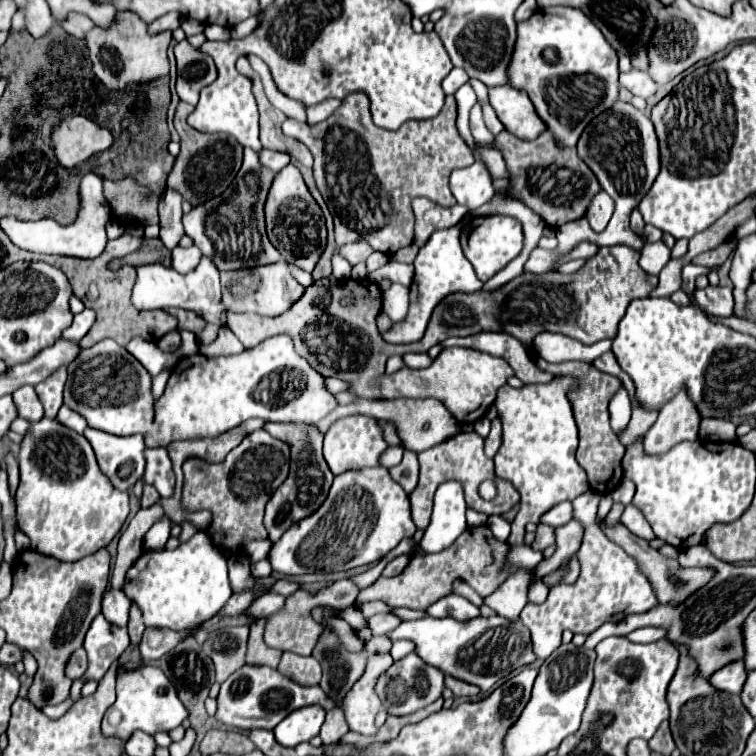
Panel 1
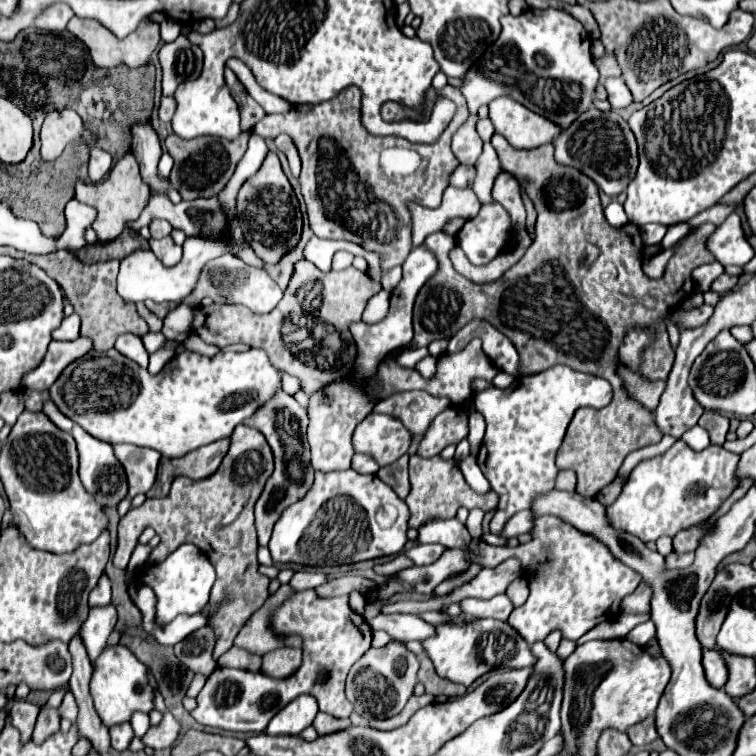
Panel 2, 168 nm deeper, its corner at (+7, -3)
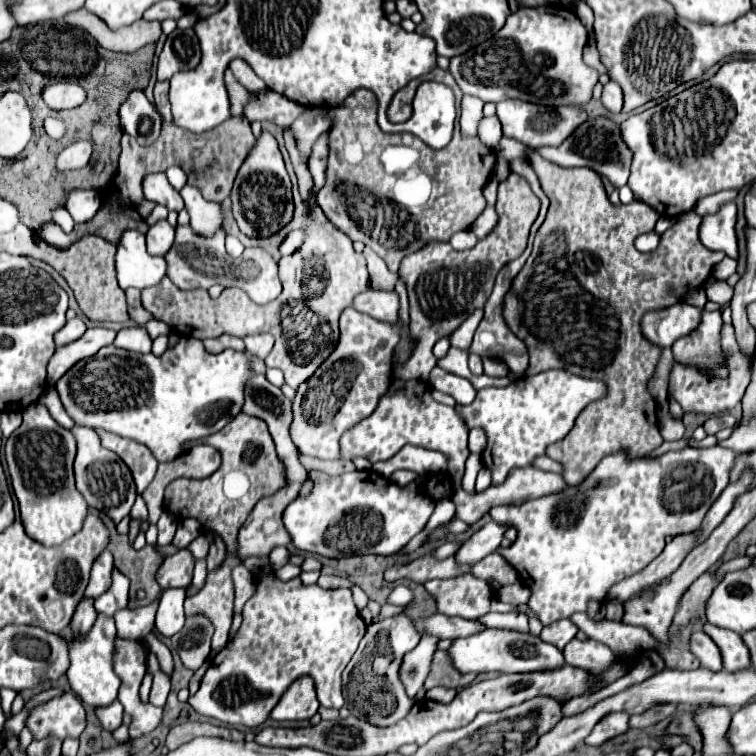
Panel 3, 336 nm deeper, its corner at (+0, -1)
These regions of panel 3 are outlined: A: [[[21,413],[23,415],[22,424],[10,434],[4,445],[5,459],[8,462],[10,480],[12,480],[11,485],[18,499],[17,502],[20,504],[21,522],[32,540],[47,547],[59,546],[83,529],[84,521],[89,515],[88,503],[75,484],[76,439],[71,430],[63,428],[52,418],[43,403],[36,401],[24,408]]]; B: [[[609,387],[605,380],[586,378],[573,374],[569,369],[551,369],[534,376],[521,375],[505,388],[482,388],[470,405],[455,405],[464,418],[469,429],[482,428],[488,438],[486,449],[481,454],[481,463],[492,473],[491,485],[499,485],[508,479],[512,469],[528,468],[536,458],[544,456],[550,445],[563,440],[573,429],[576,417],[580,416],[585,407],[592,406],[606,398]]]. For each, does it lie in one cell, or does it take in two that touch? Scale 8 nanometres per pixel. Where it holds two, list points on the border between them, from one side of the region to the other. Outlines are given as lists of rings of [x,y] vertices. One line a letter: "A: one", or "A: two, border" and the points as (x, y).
A: one
B: one

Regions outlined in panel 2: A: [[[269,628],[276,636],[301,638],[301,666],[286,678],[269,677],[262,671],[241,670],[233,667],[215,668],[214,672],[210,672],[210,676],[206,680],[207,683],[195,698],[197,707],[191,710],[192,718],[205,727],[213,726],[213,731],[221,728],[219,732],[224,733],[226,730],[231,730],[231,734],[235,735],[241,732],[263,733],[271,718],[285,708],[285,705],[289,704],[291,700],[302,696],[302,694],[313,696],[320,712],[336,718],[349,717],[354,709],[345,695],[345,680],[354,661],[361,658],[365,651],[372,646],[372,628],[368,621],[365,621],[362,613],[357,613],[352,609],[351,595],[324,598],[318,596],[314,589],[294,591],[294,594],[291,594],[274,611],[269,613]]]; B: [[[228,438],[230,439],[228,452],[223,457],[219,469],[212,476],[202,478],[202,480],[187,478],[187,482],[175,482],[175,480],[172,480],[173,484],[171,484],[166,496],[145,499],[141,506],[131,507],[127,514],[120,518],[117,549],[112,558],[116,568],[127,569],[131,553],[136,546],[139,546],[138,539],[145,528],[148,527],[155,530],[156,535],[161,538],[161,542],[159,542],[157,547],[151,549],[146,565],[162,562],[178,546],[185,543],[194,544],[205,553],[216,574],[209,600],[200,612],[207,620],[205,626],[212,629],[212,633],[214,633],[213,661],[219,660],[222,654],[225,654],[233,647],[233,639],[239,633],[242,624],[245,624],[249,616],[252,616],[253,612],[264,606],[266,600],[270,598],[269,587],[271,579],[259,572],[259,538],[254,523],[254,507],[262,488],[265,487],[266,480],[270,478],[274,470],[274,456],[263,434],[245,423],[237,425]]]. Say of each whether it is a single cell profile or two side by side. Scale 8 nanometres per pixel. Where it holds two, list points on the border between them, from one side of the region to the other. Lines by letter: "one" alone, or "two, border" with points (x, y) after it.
A: one
B: one

